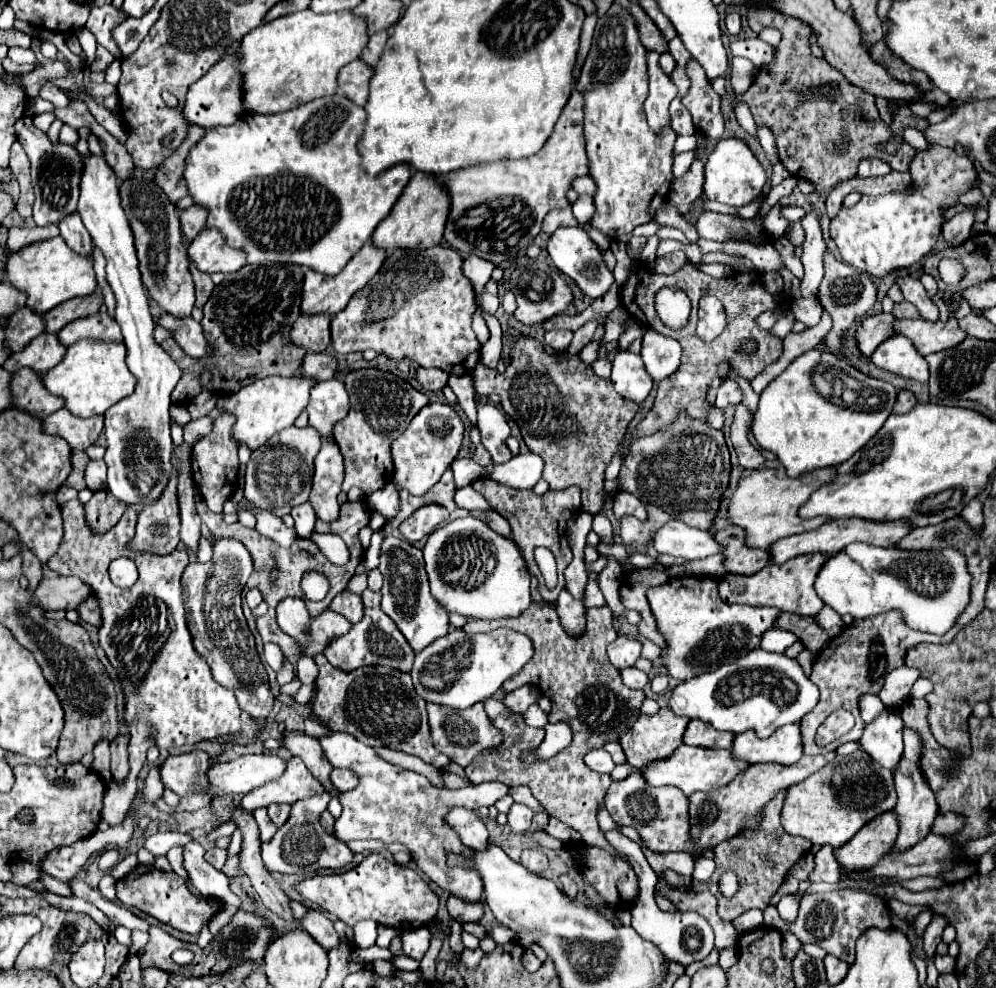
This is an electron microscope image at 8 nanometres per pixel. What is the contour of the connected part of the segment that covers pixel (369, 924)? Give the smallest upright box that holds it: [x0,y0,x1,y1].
[354,920,378,947]

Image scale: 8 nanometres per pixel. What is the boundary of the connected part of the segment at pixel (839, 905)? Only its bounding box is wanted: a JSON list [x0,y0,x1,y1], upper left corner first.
[782,889,892,963]

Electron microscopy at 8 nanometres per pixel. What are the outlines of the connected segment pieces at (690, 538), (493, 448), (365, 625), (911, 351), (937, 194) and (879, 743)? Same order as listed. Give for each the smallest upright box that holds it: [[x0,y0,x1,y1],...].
[[654,521,724,561],[474,393,512,465],[324,589,416,673],[872,335,930,381],[830,145,980,277],[860,709,904,769]]

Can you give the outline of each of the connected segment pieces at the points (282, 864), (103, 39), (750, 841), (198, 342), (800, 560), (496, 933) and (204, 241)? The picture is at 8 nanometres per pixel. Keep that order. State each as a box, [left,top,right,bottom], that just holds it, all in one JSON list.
[[262,793,352,875],[86,5,128,59],[692,791,810,911],[160,313,212,359],[720,553,830,615],[488,925,514,945],[188,227,246,273]]

